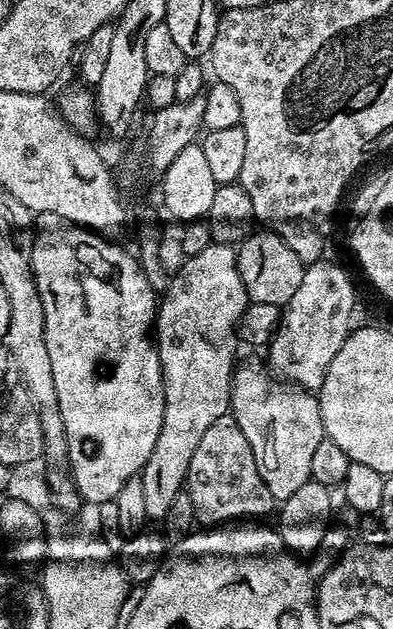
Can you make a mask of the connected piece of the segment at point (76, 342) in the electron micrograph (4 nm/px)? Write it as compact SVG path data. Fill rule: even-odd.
M39 212L36 216L34 245L32 246L32 270L34 281L40 294L40 302L44 306L44 330L48 358L52 358L52 378L56 382L56 398L60 402L60 418L64 418L64 434L68 438L68 454L65 459L70 463L69 475L74 477L74 485L86 504L103 504L114 500L120 494L124 482L128 478L139 475L143 466L152 458L152 449L156 446L156 437L160 435L160 426L164 422L164 382L162 381L162 363L158 357L158 349L152 339L152 325L156 320L156 293L148 282L137 255L125 252L113 239L107 238L88 228L80 228L70 224L56 214Z

